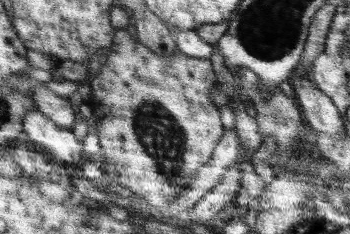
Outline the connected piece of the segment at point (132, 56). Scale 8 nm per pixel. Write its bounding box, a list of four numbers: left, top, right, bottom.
[86,29,222,211]

